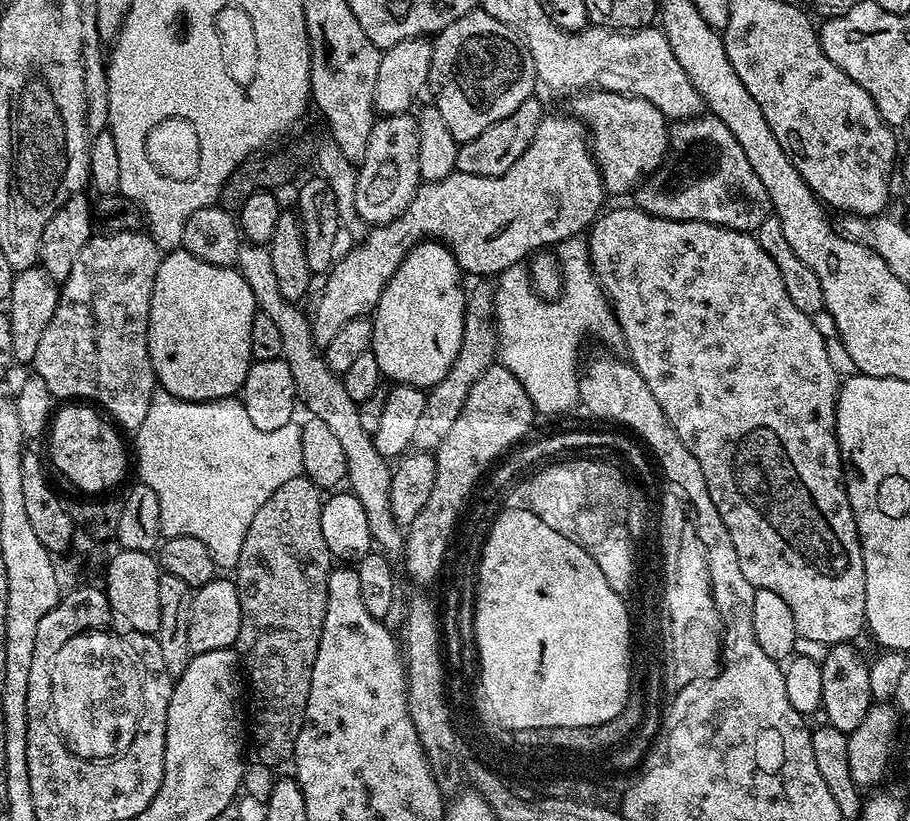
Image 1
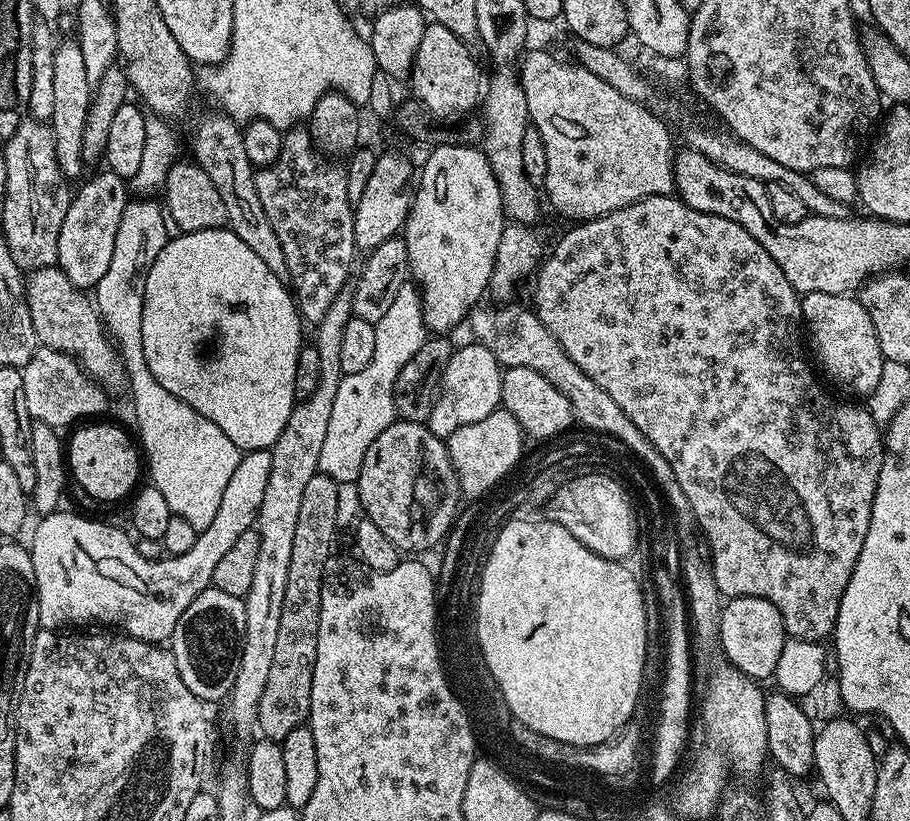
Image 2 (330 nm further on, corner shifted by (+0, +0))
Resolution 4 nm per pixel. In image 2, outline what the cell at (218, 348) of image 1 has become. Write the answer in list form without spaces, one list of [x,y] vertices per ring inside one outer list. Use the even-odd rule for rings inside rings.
[[[227,226],[215,228],[214,230],[198,230],[197,232],[185,232],[173,235],[169,239],[167,246],[162,250],[162,254],[158,254],[158,258],[154,258],[154,266],[150,266],[150,274],[146,274],[146,294],[144,295],[144,305],[142,306],[142,350],[144,351],[146,366],[150,370],[150,374],[154,374],[158,386],[163,386],[165,390],[170,390],[170,394],[174,394],[174,398],[182,398],[182,402],[186,402],[191,408],[198,410],[198,414],[210,418],[210,422],[214,422],[214,426],[218,426],[218,430],[222,430],[222,434],[226,434],[226,438],[230,438],[230,442],[234,442],[234,446],[238,446],[244,452],[258,452],[271,449],[272,444],[278,442],[278,434],[282,434],[282,430],[286,430],[286,422],[290,418],[293,408],[298,403],[296,394],[298,354],[306,344],[304,332],[300,327],[302,327],[300,312],[296,308],[296,301],[290,291],[289,285],[281,277],[276,276],[274,270],[270,270],[270,266],[266,266],[266,262],[262,262],[262,258],[258,258],[258,254],[254,254],[254,250],[250,250],[250,246],[246,246],[246,242],[242,242],[242,238],[238,238],[238,234],[234,234],[231,228]]]

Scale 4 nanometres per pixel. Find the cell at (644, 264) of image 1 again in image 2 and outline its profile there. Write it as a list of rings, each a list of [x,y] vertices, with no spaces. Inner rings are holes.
[[[672,194],[651,196],[645,200],[634,202],[622,210],[614,210],[610,214],[577,223],[569,228],[572,229],[553,248],[551,245],[550,251],[543,257],[542,263],[534,273],[536,285],[532,288],[530,304],[537,318],[542,322],[542,326],[546,326],[546,330],[550,330],[550,334],[554,334],[554,338],[558,338],[562,350],[566,350],[566,354],[570,354],[570,358],[576,363],[578,370],[582,370],[582,374],[586,374],[586,378],[598,382],[598,386],[602,386],[602,390],[606,390],[606,394],[610,394],[610,398],[614,398],[614,402],[618,402],[618,406],[622,406],[622,410],[626,412],[631,422],[634,422],[638,429],[642,430],[642,434],[657,447],[658,453],[662,454],[667,462],[670,462],[670,467],[674,470],[674,478],[678,478],[678,486],[682,486],[682,494],[686,494],[688,499],[691,515],[694,517],[695,523],[696,520],[700,523],[701,530],[699,529],[699,531],[702,533],[703,539],[708,542],[709,550],[712,551],[714,580],[721,596],[724,598],[733,596],[766,598],[766,602],[774,602],[774,606],[778,606],[778,614],[782,614],[784,631],[789,637],[817,642],[826,641],[824,639],[827,636],[829,639],[836,631],[838,606],[842,602],[842,594],[850,582],[850,574],[854,574],[858,554],[862,554],[862,542],[866,542],[866,530],[870,530],[870,514],[874,506],[874,494],[878,490],[878,474],[882,474],[882,462],[886,449],[882,428],[875,424],[867,407],[860,405],[859,408],[856,404],[839,404],[838,401],[832,400],[831,394],[826,389],[820,388],[819,382],[816,381],[817,373],[814,371],[806,352],[806,357],[804,357],[804,352],[800,349],[800,340],[802,344],[801,297],[794,290],[794,286],[790,286],[790,282],[786,282],[786,274],[782,274],[778,262],[774,262],[774,258],[770,258],[770,254],[766,254],[766,250],[762,250],[762,246],[758,246],[758,242],[754,242],[754,238],[750,238],[750,234],[746,234],[746,230],[742,230],[742,226],[738,226],[738,222],[730,222],[730,218],[718,218],[714,214],[706,214],[688,208],[684,205],[683,200]]]

